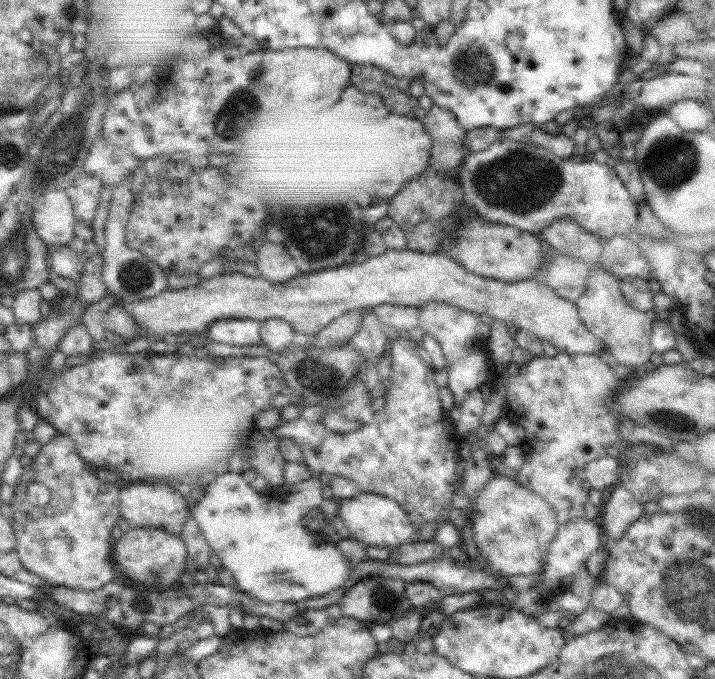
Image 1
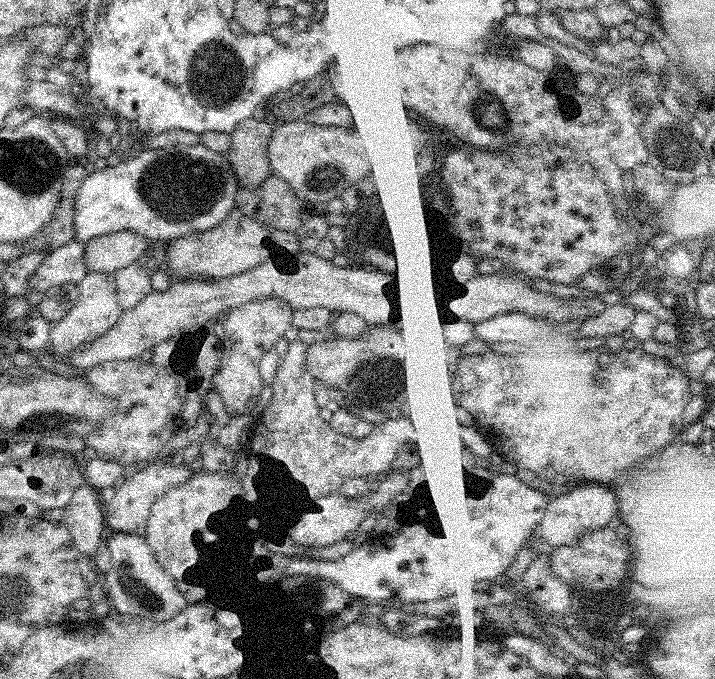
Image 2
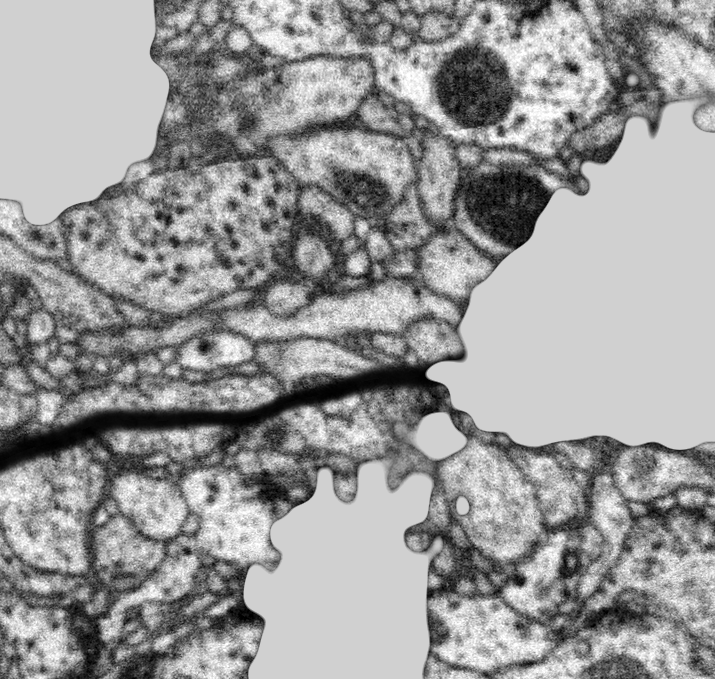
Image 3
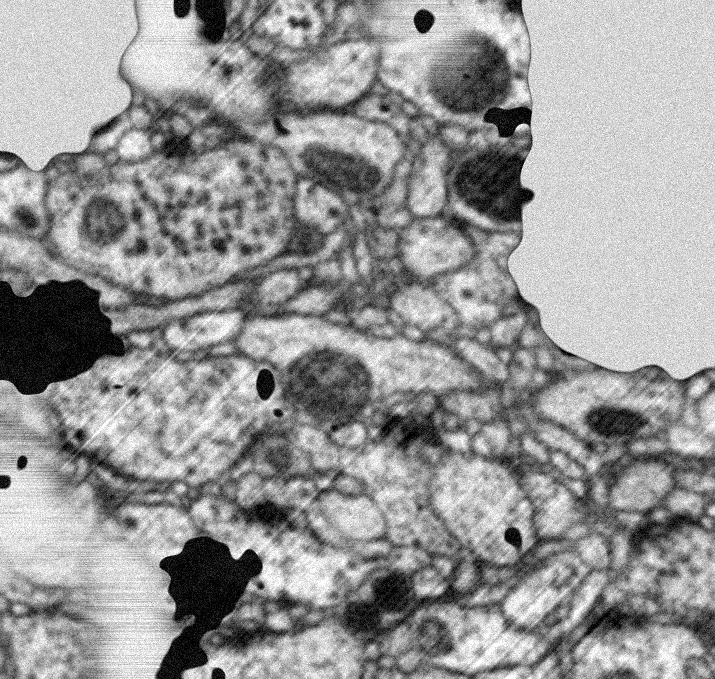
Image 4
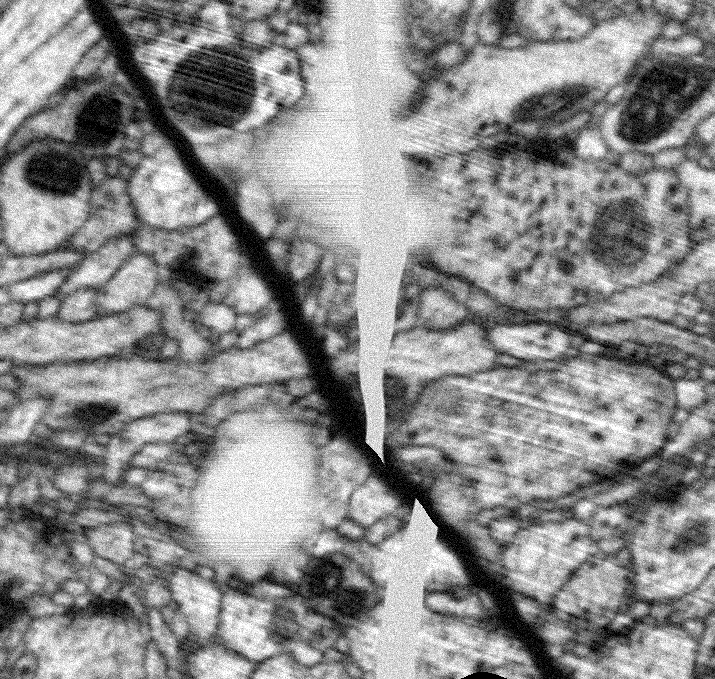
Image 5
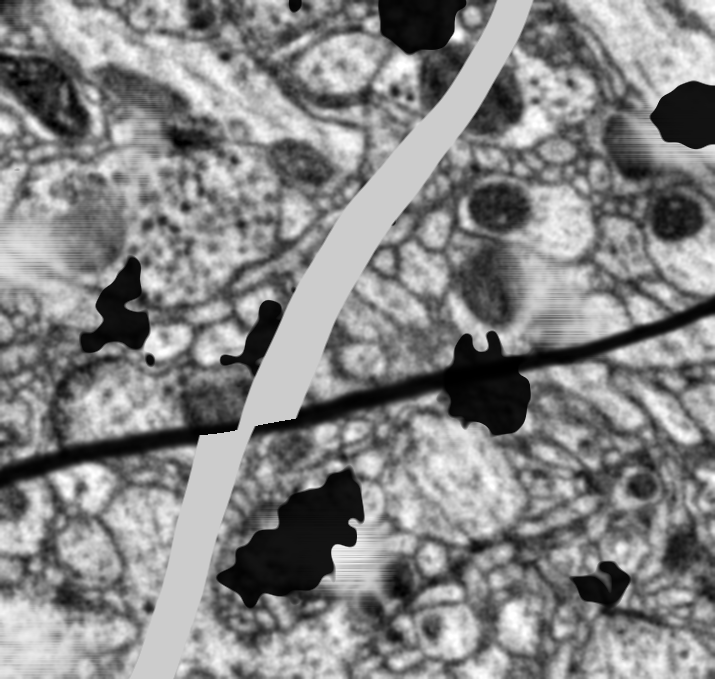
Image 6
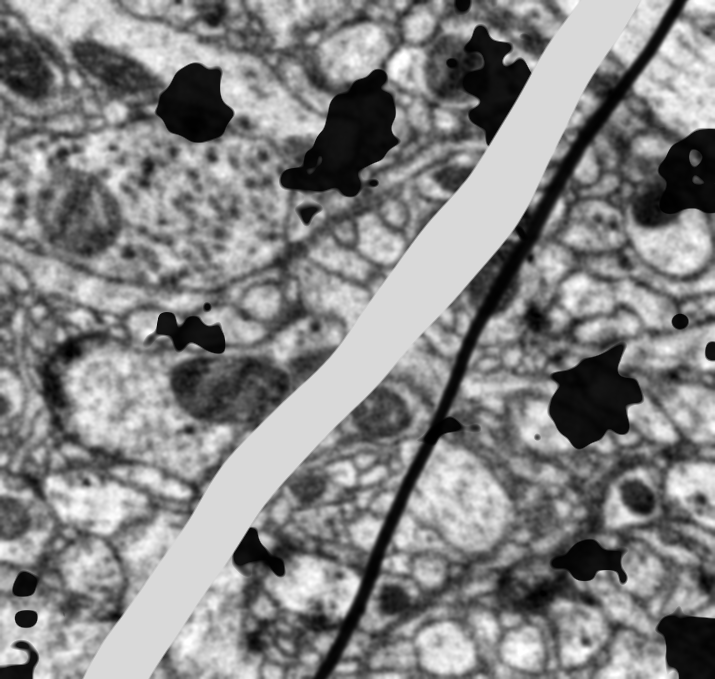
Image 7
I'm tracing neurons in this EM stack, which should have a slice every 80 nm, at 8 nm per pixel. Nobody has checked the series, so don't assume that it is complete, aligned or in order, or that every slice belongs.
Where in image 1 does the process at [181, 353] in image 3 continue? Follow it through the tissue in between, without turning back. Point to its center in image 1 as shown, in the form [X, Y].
[238, 333]

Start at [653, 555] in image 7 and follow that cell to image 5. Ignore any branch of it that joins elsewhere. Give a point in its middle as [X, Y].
[111, 542]

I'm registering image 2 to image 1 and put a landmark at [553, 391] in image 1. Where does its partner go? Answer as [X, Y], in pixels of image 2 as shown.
[146, 393]

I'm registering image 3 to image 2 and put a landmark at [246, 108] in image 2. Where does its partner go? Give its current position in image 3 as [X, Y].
[444, 119]

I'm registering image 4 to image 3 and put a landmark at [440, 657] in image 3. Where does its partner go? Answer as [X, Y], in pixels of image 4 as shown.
[442, 663]

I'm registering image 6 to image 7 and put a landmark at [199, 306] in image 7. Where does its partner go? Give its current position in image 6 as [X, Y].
[196, 320]

